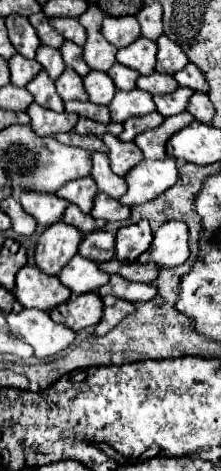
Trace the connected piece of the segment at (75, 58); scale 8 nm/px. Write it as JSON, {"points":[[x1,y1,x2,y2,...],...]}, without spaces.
{"points":[[64,41,64,45,60,47,60,53,64,57,66,67,72,67,80,77,86,77,90,67,82,61,82,47,76,47,72,41]]}

